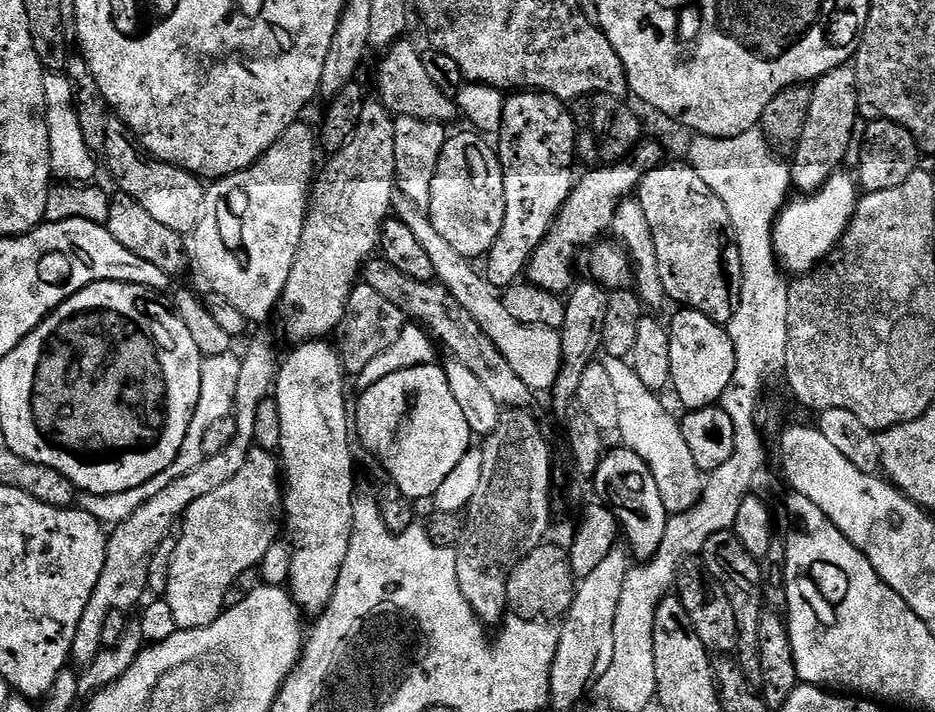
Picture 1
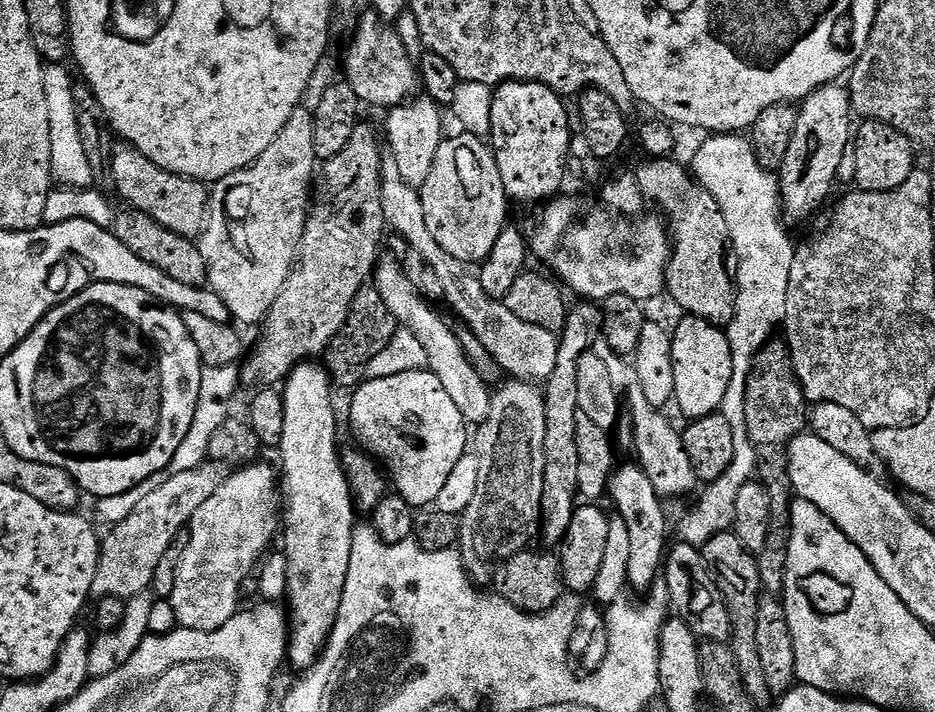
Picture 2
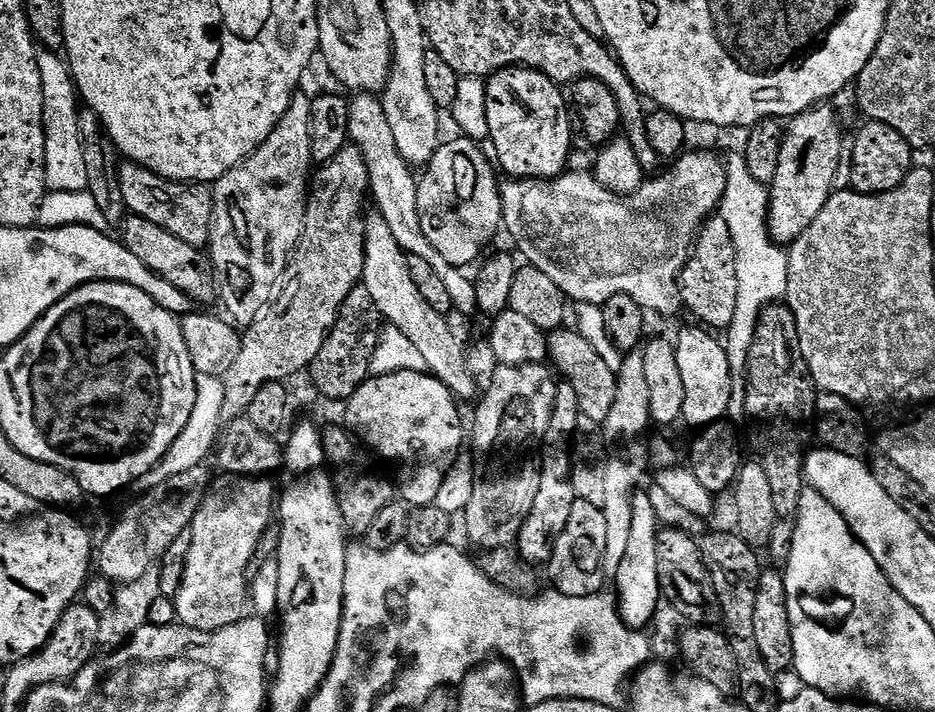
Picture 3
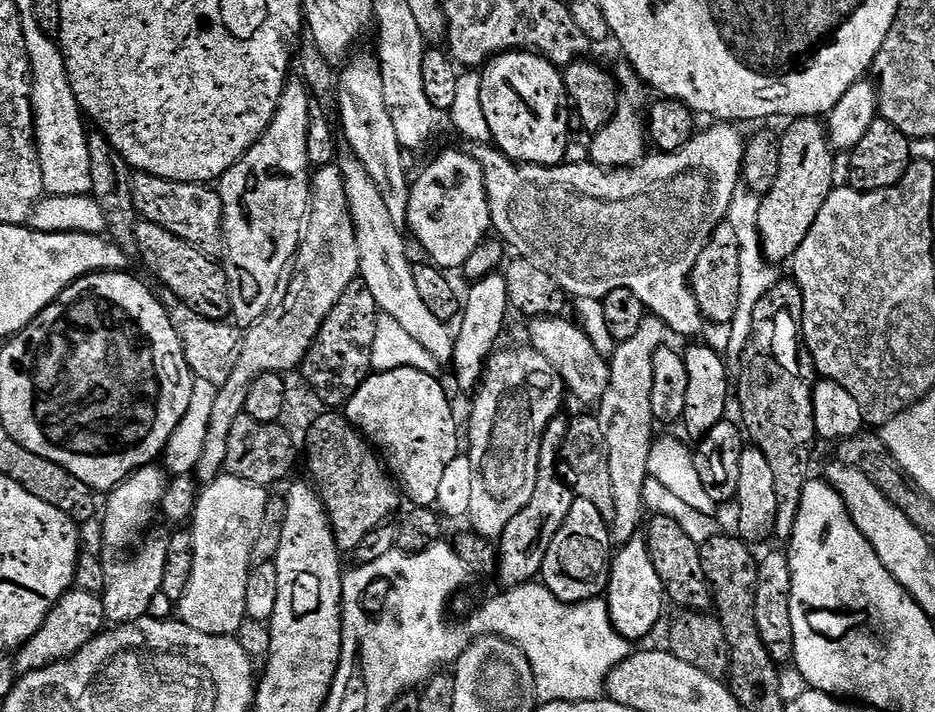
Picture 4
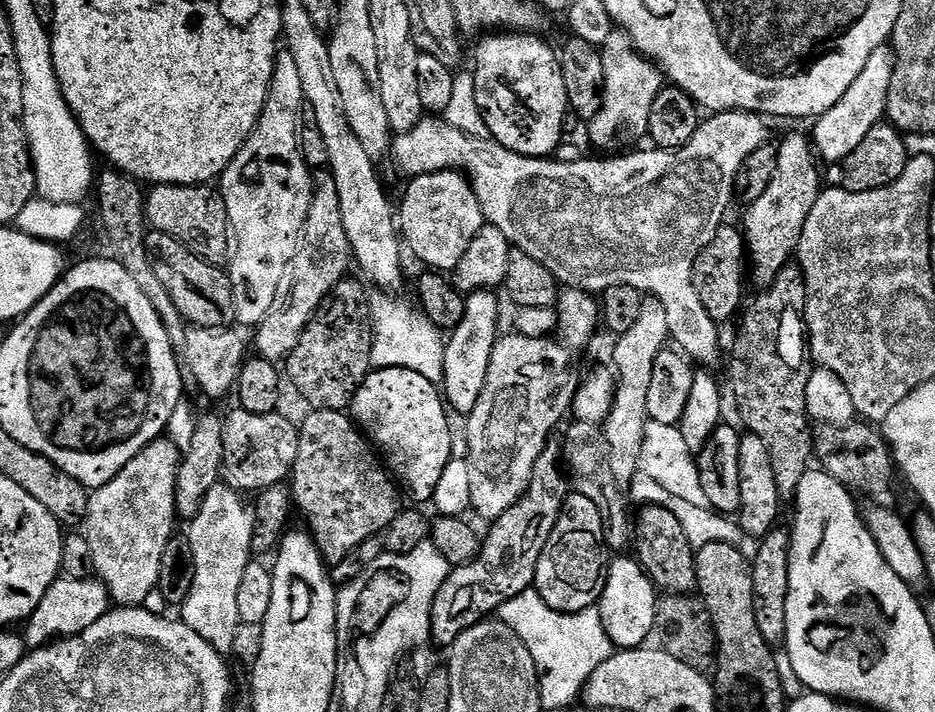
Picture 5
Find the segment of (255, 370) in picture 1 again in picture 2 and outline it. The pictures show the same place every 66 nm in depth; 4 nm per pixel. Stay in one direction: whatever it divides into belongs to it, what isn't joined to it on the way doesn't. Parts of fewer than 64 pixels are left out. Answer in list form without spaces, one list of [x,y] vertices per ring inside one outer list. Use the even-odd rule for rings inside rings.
[[[205,462],[194,470],[168,475],[162,486],[146,494],[146,498],[142,498],[142,502],[138,502],[138,506],[122,518],[122,522],[107,529],[108,537],[103,537],[100,546],[98,574],[94,574],[92,596],[113,596],[127,602],[133,596],[149,591],[154,570],[158,570],[158,562],[162,562],[162,554],[166,554],[166,550],[181,539],[194,514],[198,514],[198,509],[225,484],[229,475],[229,465]]]

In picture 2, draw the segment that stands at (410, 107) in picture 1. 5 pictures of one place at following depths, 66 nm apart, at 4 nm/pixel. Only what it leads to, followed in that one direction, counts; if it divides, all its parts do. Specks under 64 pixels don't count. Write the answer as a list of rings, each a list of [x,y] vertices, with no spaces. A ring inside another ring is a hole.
[[[368,10],[359,17],[352,34],[352,41],[344,52],[342,76],[360,99],[361,105],[373,104],[376,108],[391,110],[413,99],[418,92],[418,64],[406,50],[395,27]]]

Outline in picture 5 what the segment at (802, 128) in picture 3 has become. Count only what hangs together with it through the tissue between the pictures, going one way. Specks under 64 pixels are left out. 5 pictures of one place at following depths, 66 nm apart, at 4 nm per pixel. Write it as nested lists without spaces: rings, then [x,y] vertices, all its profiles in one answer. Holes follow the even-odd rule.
[[[788,136],[784,141],[779,141],[776,157],[778,170],[774,174],[774,182],[770,182],[762,198],[747,205],[748,217],[745,218],[744,224],[742,223],[746,233],[746,256],[750,261],[750,276],[751,279],[752,276],[756,279],[757,289],[760,290],[771,286],[778,274],[782,274],[785,266],[793,263],[800,247],[806,218],[810,218],[810,210],[814,210],[814,202],[818,202],[822,191],[821,161],[809,137],[807,140],[804,136]]]

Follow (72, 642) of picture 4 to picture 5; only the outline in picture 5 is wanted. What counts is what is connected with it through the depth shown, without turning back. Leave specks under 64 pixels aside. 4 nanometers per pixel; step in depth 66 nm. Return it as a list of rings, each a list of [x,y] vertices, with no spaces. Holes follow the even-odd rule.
[[[67,574],[61,575],[46,592],[46,598],[42,598],[38,610],[26,621],[25,628],[28,629],[22,632],[25,645],[29,649],[42,648],[53,640],[82,634],[82,630],[90,630],[90,626],[94,626],[94,622],[98,622],[98,618],[102,618],[108,611],[110,597],[103,580],[83,580]]]

